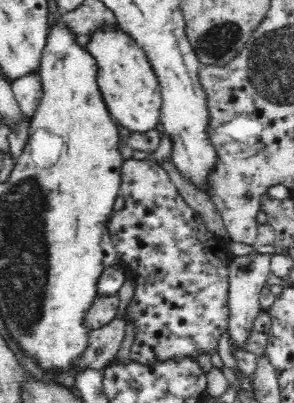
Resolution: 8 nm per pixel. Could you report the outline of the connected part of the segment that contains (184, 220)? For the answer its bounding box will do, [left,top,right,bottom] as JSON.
[109,159,230,366]

